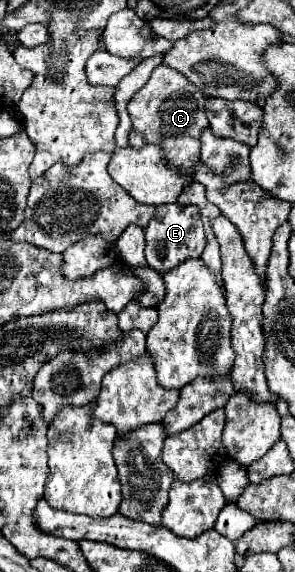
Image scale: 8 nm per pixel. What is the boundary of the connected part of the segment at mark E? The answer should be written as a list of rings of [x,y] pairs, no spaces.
[[[177,204],[157,206],[157,214],[145,228],[145,240],[147,240],[145,248],[147,262],[157,272],[169,270],[171,266],[177,266],[187,258],[199,258],[205,248],[205,232],[197,206],[177,206]]]

